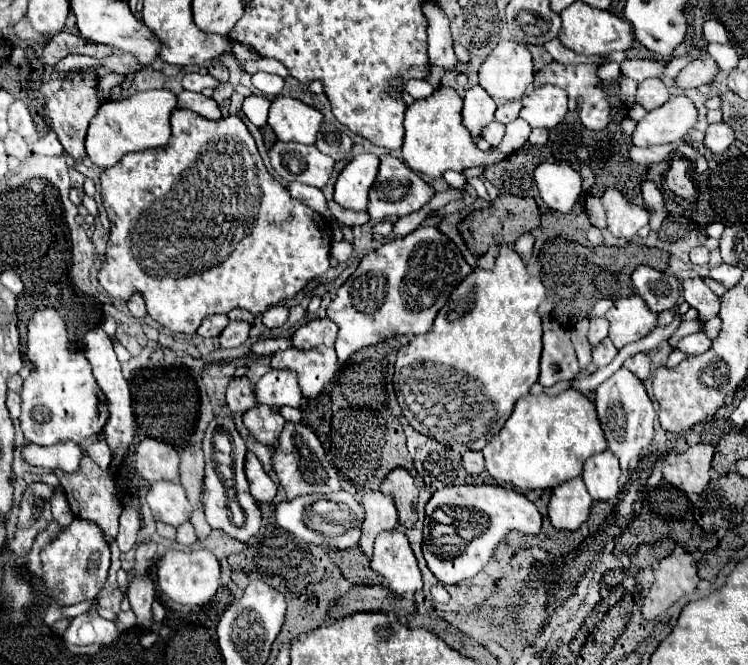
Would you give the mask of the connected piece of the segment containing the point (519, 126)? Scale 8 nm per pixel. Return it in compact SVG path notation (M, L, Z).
M515 119L513 123L509 123L505 141L501 141L501 145L497 145L497 149L505 151L505 153L513 153L515 149L519 149L525 141L528 141L529 133L531 133L531 127L523 119Z

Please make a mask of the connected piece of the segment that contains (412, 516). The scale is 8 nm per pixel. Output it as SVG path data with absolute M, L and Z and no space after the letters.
M393 469L381 483L381 493L391 495L395 501L395 507L399 511L399 523L405 529L411 529L417 521L415 505L417 505L417 487L409 471L405 469Z

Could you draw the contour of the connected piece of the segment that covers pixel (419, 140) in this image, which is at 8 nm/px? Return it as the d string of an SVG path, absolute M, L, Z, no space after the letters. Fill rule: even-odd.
M439 87L431 97L415 101L405 111L405 139L401 147L403 161L417 173L427 177L441 177L447 169L463 171L467 167L491 167L507 159L495 147L481 151L461 121L463 99L449 87Z

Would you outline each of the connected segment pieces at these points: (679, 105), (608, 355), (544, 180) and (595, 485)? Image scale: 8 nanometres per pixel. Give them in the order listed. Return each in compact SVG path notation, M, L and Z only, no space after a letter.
M673 97L665 105L649 111L633 133L633 145L651 147L661 143L679 141L695 127L697 109L687 97Z
M603 339L597 347L593 347L593 363L597 367L603 367L603 365L609 365L617 355L618 350L615 345L611 343L611 339Z
M541 163L535 169L535 183L549 209L569 213L583 191L581 175L567 163Z
M603 451L599 455L593 455L583 469L583 481L589 491L589 495L595 501L613 501L619 493L619 463L617 457L611 455L611 451Z

